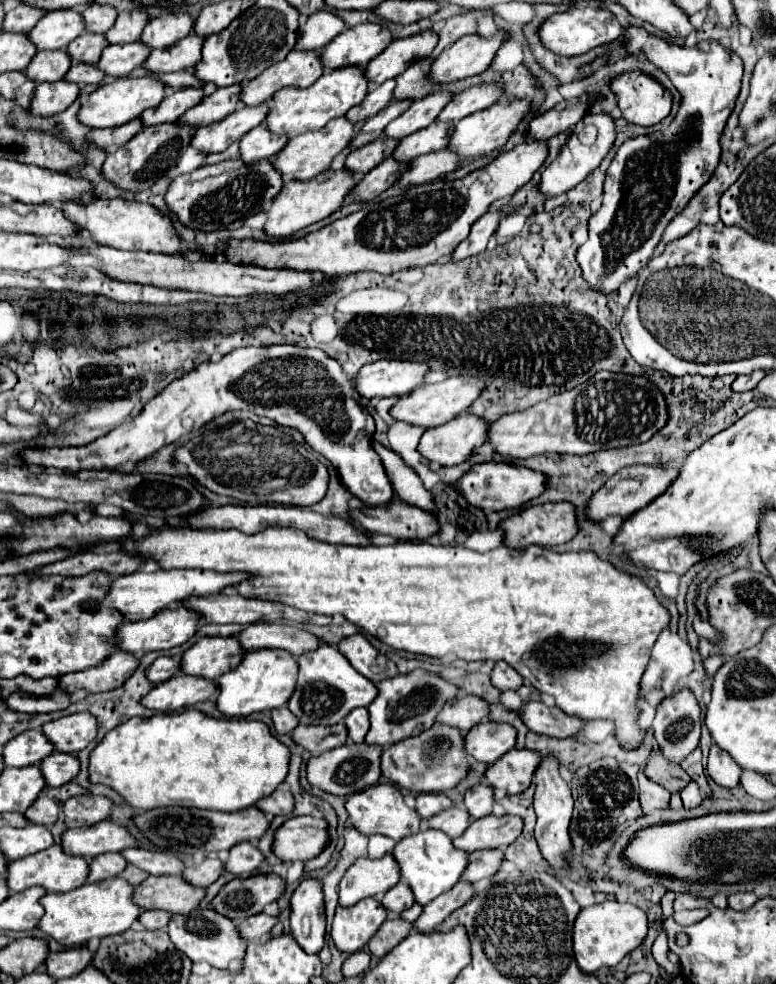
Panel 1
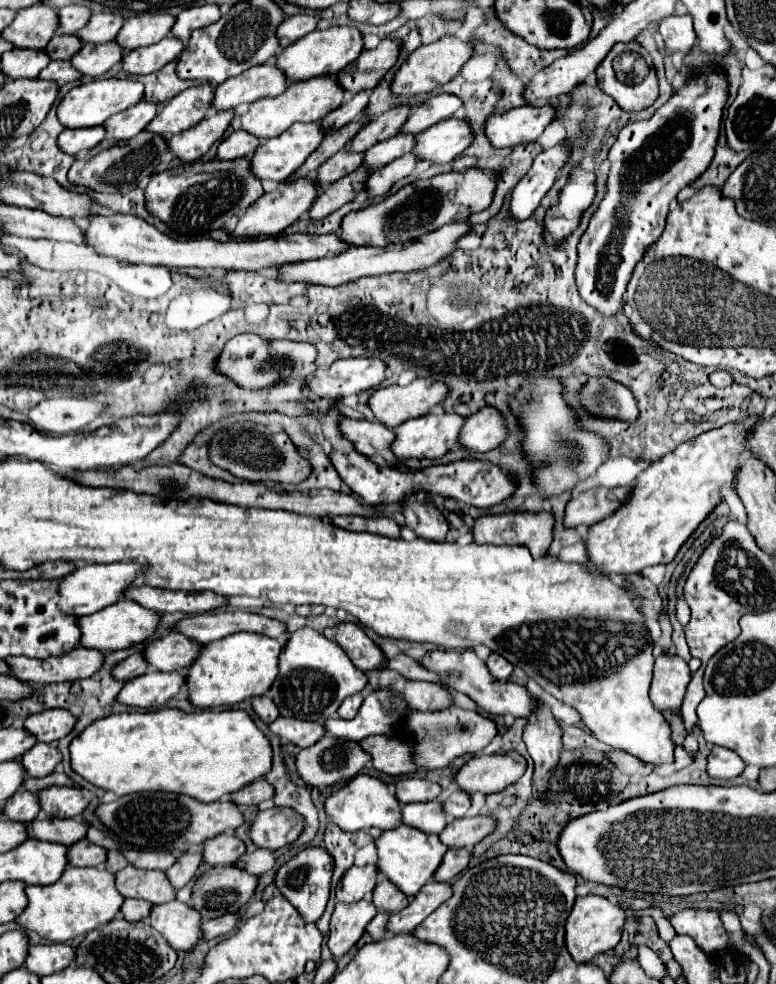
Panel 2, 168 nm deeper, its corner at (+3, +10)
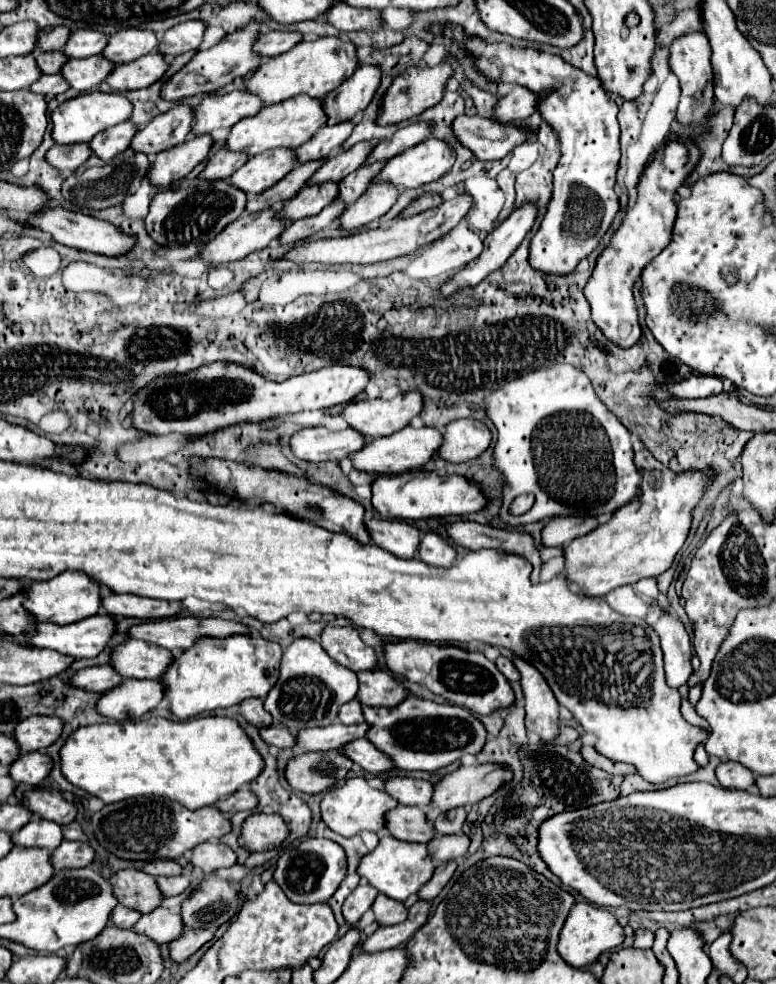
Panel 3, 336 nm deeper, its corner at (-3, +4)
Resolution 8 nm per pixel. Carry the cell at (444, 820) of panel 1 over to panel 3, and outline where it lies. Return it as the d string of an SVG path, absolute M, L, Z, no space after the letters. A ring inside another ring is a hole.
M397 806L391 810L391 814L385 818L387 830L391 836L407 842L431 842L433 840L433 826L429 824L425 812L417 806Z

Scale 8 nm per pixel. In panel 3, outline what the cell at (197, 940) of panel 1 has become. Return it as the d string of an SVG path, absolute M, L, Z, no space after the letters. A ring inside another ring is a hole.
M161 906L161 908L153 910L151 914L141 916L141 922L137 922L135 930L139 930L141 934L147 934L157 944L169 944L183 936L185 924L181 920L181 914L171 912Z

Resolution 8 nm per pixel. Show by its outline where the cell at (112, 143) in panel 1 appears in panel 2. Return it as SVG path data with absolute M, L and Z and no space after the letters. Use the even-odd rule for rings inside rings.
M99 126L99 128L81 128L79 132L63 130L59 134L57 144L59 144L59 150L63 150L65 154L77 156L87 153L97 146L103 138L105 138L103 126Z

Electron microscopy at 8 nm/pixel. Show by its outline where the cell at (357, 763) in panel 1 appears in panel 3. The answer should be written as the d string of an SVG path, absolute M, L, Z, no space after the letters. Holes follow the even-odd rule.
M339 750L303 752L289 760L285 778L293 790L305 794L319 794L347 776L353 760Z

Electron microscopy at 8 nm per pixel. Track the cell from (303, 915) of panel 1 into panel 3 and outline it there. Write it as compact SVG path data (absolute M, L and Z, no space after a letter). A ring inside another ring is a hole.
M307 838L297 848L285 850L275 868L275 882L295 904L323 904L329 902L347 870L345 850L327 838Z

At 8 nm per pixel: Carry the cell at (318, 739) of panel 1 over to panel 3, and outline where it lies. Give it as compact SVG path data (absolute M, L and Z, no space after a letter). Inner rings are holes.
M271 724L269 728L261 730L261 738L265 742L269 742L269 746L277 746L277 748L295 748L297 746L297 736L281 724Z

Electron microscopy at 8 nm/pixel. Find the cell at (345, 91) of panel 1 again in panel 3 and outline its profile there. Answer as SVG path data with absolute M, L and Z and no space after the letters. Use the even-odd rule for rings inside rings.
M299 94L285 102L263 106L255 116L247 116L241 122L237 122L227 138L227 148L245 150L249 156L255 156L273 148L283 148L283 146L297 148L305 144L323 124L327 124L323 100L309 98L307 94Z

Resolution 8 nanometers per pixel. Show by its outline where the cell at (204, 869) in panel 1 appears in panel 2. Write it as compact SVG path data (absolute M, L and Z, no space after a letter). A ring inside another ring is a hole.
M185 852L169 870L165 870L165 876L171 882L171 886L183 888L195 876L201 860L203 858L199 852Z

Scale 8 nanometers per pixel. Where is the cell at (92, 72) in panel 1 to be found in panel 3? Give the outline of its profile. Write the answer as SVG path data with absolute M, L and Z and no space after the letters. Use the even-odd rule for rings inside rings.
M51 74L51 76L41 76L31 86L31 90L39 92L39 94L45 94L45 96L55 96L55 94L61 94L61 92L69 90L69 84L65 82L65 78L61 74Z

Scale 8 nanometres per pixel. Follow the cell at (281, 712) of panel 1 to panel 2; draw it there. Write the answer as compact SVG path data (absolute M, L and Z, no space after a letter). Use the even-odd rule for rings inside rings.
M255 696L255 698L251 698L251 704L253 704L255 714L257 714L265 724L271 724L271 722L279 716L279 710L277 710L277 706L273 704L273 700L271 700L269 696Z

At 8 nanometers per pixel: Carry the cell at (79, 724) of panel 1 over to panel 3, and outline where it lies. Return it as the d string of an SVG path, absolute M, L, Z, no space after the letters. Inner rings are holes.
M29 716L15 728L15 738L23 752L47 748L59 740L63 720L57 716Z

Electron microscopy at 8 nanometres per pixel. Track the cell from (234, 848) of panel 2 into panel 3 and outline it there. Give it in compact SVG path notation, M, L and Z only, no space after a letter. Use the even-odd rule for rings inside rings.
M205 842L193 848L193 860L205 874L213 874L219 868L231 868L237 862L237 854L223 842Z

